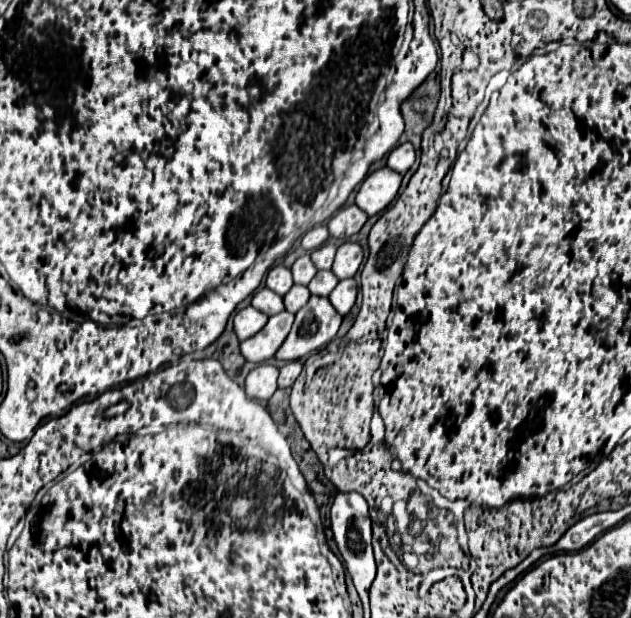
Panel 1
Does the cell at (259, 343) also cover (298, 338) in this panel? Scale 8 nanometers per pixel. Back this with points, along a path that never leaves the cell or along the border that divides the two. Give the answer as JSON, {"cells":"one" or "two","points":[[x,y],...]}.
{"cells":"two","points":[[275,358],[276,352],[280,349],[280,346],[284,343],[292,329],[295,315]]}

